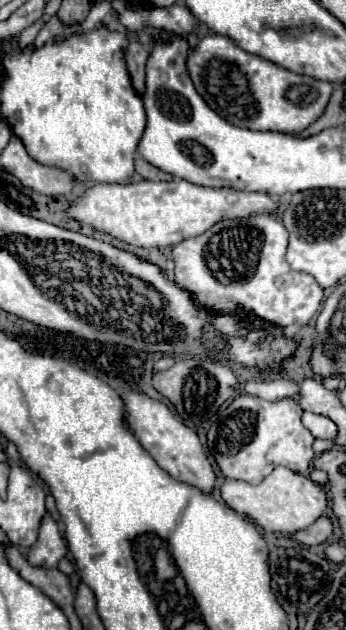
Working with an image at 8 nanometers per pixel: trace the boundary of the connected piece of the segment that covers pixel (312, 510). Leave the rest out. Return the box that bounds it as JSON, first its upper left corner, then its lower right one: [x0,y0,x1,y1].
[222,466,328,534]

